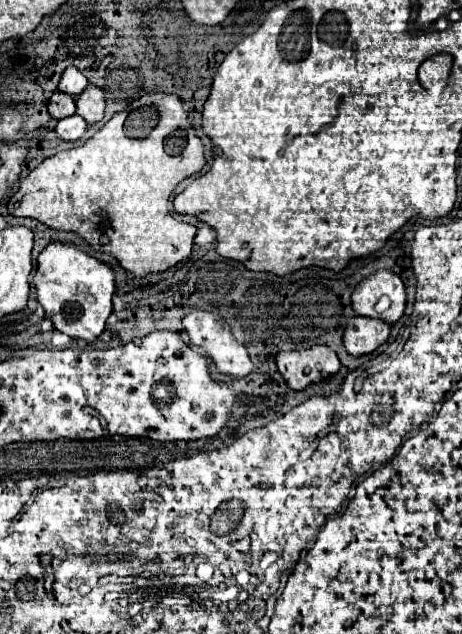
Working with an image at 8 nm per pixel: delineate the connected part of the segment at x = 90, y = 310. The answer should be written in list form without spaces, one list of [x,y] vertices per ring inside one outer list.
[[[50,243],[38,257],[34,287],[38,303],[44,307],[54,329],[86,343],[102,335],[112,313],[112,295],[116,291],[114,271],[110,265],[86,255],[74,245]]]

